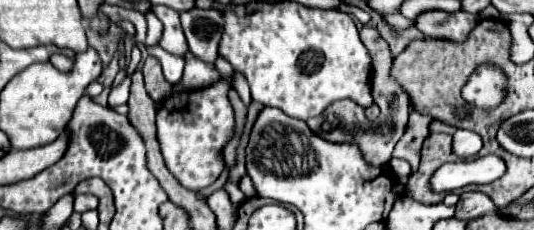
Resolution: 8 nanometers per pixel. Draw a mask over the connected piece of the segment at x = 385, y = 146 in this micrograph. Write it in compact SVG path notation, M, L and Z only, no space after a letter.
M362 28L360 30L360 40L362 44L368 48L370 52L370 58L373 60L373 82L372 95L374 103L380 106L380 116L378 120L370 122L364 114L364 108L360 104L356 104L354 100L346 98L346 100L336 100L332 102L322 114L310 118L306 124L308 128L328 140L328 142L334 142L334 144L356 144L364 156L364 160L370 164L370 166L386 166L392 158L392 150L396 146L396 142L402 138L404 134L404 126L408 122L408 114L410 114L410 106L408 106L408 96L404 94L404 90L400 90L400 86L396 86L396 82L392 82L392 78L388 78L388 70L390 70L390 64L392 64L392 56L390 56L390 50L388 50L388 44L378 36L376 30L372 28Z

